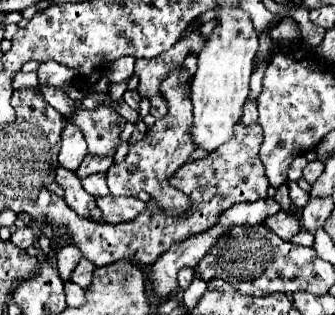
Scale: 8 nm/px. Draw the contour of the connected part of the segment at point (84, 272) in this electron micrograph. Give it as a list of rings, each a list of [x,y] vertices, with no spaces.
[[[82,258],[76,266],[76,270],[72,272],[72,282],[76,282],[80,288],[88,288],[92,282],[92,272],[94,272],[94,264],[88,262],[86,258]]]

